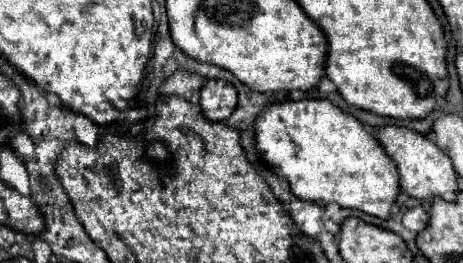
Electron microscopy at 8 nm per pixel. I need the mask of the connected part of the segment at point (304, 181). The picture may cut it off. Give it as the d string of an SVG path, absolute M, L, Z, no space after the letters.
M325 98L307 100L285 100L273 102L253 120L255 148L271 170L289 182L291 192L309 202L337 202L343 208L361 210L379 218L389 218L389 208L399 194L399 178L393 160L383 152L381 144L371 132L367 132L357 118L343 112L339 106Z

